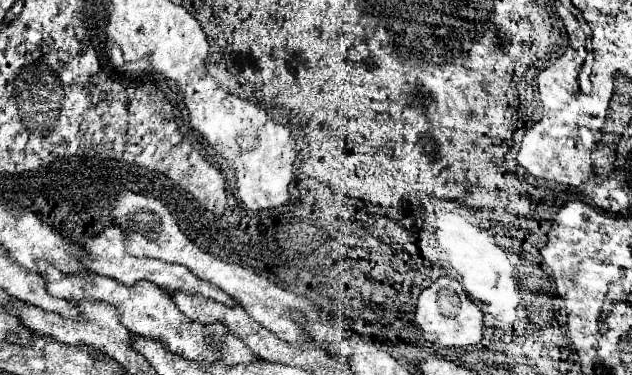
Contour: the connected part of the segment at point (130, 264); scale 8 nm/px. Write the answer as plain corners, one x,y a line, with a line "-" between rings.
108,227
104,229
100,235
96,237
88,237
82,241
84,249
86,249
86,267
98,275
106,275
112,277
124,285
132,285
138,283
142,279
148,279
152,283
156,283
158,287
164,287
168,291
188,291
188,295
204,295
216,301
222,301
224,305
240,305
234,299
230,299
228,293
220,291
216,285
206,283
204,279
198,279
196,275
192,275
188,271
188,267
180,267
178,263
164,263
164,261
156,261
156,259
148,259
148,257
134,257
128,255
126,251
126,241
124,241
124,233
118,227

